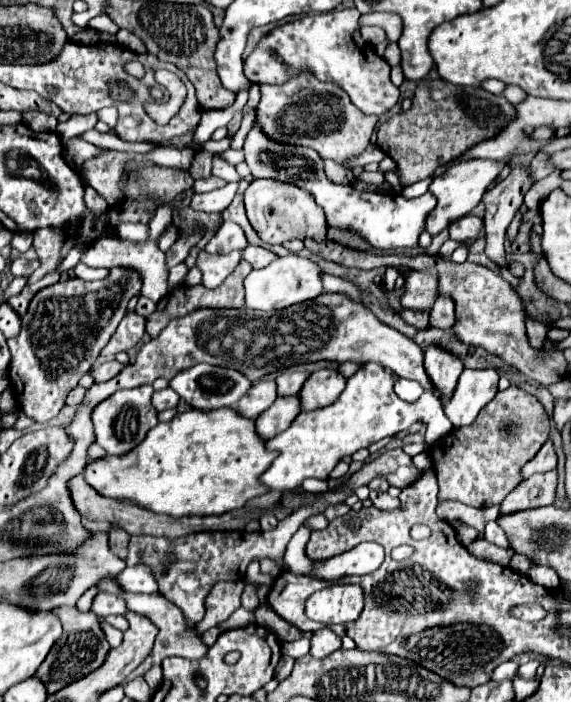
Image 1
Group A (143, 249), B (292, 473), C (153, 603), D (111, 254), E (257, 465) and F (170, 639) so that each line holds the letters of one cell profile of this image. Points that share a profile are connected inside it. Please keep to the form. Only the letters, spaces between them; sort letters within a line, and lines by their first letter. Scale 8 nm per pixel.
A D
B
C F
E

